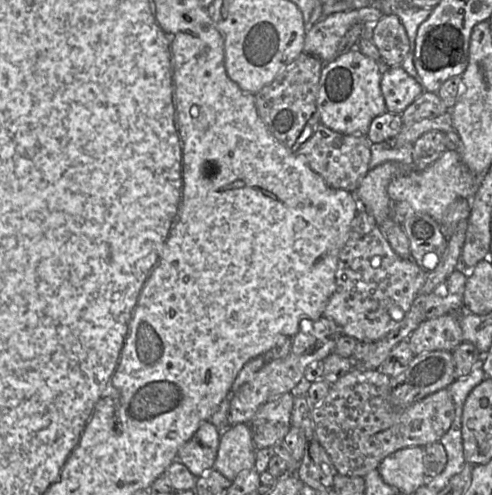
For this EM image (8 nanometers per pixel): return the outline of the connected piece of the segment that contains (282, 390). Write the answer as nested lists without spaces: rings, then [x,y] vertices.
[[[303,319],[298,332],[292,337],[290,353],[281,359],[273,359],[257,371],[231,397],[228,412],[229,426],[247,423],[254,418],[258,409],[268,401],[291,392],[301,382],[306,368],[314,361],[325,359],[334,352],[337,339],[343,335],[340,327],[331,319]]]

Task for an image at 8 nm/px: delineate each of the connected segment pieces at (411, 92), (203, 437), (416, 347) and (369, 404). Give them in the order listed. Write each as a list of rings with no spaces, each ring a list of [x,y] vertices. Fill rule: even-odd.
[[[399,65],[383,67],[381,91],[387,111],[402,114],[424,92],[424,88]]]
[[[209,421],[201,422],[195,434],[178,450],[177,458],[196,477],[213,469],[221,432]]]
[[[451,312],[423,321],[408,337],[413,354],[434,350],[453,351],[460,345],[464,339],[459,313]]]
[[[354,366],[330,385],[324,400],[313,408],[315,435],[339,474],[364,477],[369,471],[378,469],[381,461],[389,454],[405,447],[424,447],[438,442],[449,430],[455,416],[455,406],[447,388],[431,393],[406,408],[397,409],[390,402],[390,379],[390,376],[377,369],[365,370]]]

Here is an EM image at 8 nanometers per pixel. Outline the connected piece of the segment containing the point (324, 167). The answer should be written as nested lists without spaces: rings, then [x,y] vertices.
[[[319,123],[314,134],[296,151],[313,172],[334,189],[357,190],[369,169],[371,143],[365,135],[345,135]]]

